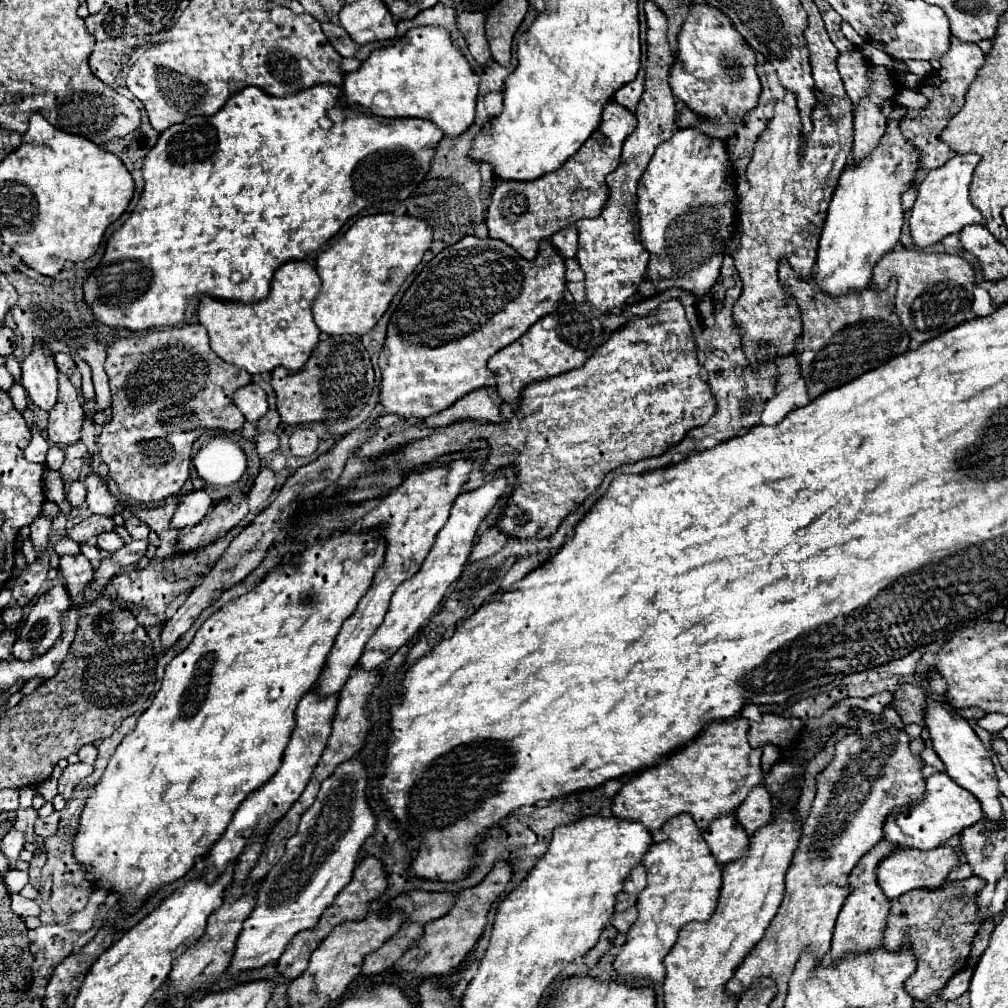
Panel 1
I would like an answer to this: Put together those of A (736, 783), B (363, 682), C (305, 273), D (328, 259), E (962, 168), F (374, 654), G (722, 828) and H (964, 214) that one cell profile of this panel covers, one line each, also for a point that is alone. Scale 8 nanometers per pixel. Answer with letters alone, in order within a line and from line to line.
A
B
C
D
E H
F
G

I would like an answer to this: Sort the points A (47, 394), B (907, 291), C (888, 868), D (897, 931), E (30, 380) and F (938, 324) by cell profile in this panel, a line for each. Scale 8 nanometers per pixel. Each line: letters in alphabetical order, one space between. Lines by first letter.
A E
B F
C
D

